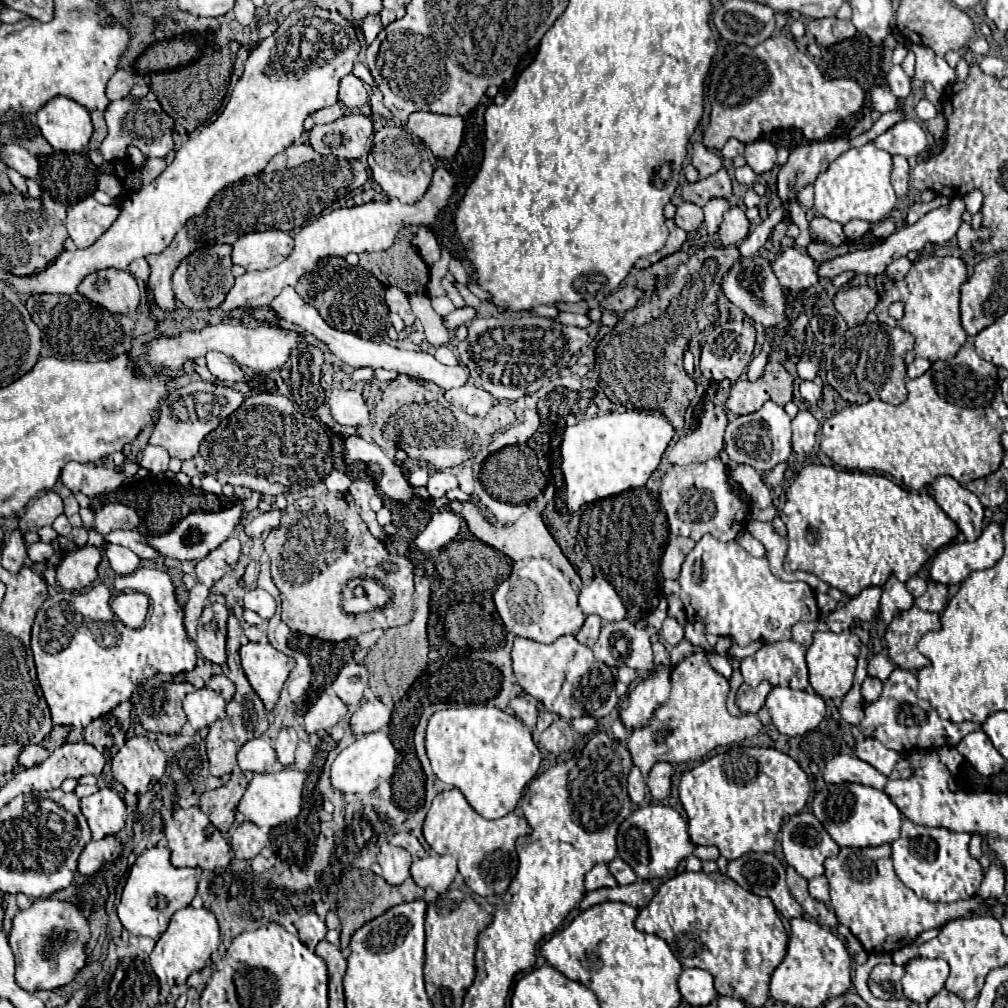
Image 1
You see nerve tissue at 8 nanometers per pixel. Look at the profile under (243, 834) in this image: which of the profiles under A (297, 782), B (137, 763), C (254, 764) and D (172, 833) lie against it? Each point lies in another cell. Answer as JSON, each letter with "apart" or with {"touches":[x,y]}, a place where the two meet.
{"A":{"touches":[255,824]},"B":"apart","C":"apart","D":{"touches":[231,849]}}

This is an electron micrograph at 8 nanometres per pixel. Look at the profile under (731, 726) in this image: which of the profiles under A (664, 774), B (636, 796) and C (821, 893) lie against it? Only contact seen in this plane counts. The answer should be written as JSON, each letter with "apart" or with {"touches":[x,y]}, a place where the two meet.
{"A":{"touches":[657,762]},"B":{"touches":[640,770]},"C":"apart"}

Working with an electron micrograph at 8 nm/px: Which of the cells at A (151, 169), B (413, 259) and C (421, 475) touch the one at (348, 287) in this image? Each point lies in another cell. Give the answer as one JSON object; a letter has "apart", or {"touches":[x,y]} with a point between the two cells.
{"A":"apart","B":{"touches":[372,274]},"C":"apart"}

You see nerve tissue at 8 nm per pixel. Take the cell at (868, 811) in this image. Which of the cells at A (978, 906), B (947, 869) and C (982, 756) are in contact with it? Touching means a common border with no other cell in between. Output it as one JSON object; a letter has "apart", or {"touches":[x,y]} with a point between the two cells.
{"A":{"touches":[865,846]},"B":{"touches":[899,832]},"C":"apart"}

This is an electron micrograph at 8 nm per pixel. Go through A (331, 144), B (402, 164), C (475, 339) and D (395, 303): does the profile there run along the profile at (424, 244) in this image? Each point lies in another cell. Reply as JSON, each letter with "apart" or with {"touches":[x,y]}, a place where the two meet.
{"A":"apart","B":"apart","C":"apart","D":"apart"}

